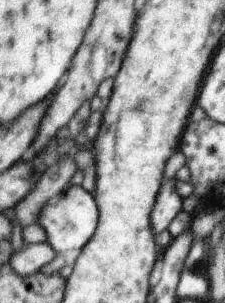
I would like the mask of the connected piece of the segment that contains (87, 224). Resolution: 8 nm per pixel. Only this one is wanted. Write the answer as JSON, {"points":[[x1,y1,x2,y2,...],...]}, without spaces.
{"points":[[68,186,56,197,43,204,41,211,38,211,35,222,44,230,45,242,56,255,78,256,76,253,82,250,84,244,94,234,96,206,94,206,92,196,86,190,82,190,80,186]]}

